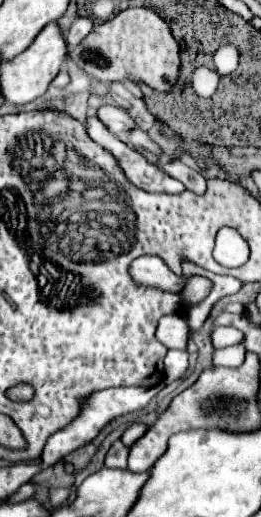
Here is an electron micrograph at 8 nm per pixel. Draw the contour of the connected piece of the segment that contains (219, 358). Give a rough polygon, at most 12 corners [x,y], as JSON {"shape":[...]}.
{"shape":[[245,343],[217,349],[215,367],[239,367]]}

